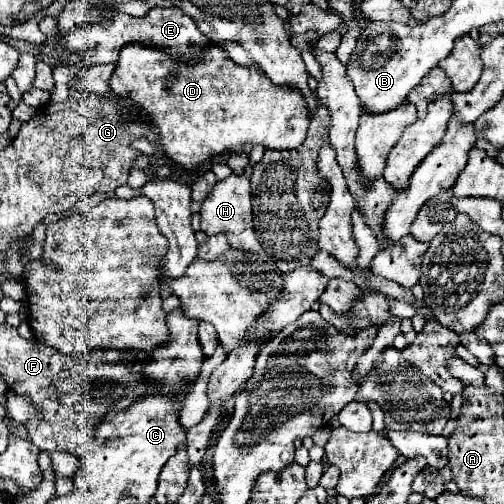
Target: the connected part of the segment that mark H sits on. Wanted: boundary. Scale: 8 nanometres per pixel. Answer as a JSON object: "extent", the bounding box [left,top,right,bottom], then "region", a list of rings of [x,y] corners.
{"extent":[201,173,275,269],"region":[[[243,173],[243,175],[229,175],[225,181],[219,181],[209,197],[203,201],[201,205],[201,231],[207,235],[217,235],[217,233],[225,233],[231,247],[239,249],[239,251],[251,251],[255,255],[261,255],[263,263],[269,263],[271,269],[275,269],[275,261],[263,251],[257,235],[255,235],[255,227],[253,227],[253,205],[251,205],[251,179]]]}

